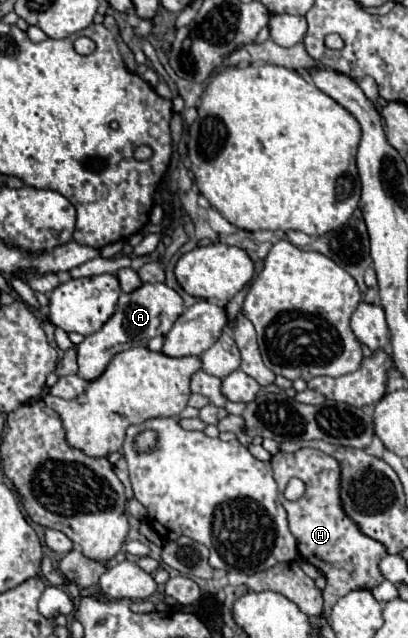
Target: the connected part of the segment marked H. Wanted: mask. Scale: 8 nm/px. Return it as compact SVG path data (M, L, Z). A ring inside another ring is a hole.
M301 448L293 454L277 452L271 458L271 464L273 464L275 482L279 488L279 502L287 510L291 534L297 538L297 550L303 560L319 568L323 576L327 578L327 586L323 588L323 598L325 598L323 616L329 618L331 606L341 596L345 596L351 590L373 588L383 582L383 576L377 564L381 558L387 556L385 546L361 534L357 524L343 514L341 502L339 502L339 464L333 456L327 456L315 448ZM293 476L301 478L307 490L299 500L289 502L283 498L283 490Z

